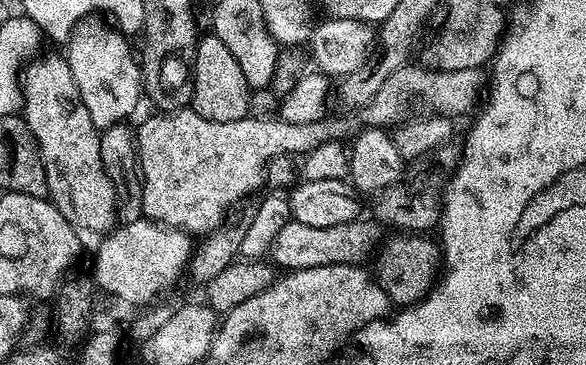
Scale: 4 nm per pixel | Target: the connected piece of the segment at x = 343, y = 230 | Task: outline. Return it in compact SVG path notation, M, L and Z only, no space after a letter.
M372 217L346 221L342 225L326 225L322 229L315 225L302 225L289 221L286 225L282 225L282 229L278 231L278 237L274 237L270 257L285 272L318 269L318 265L335 263L360 265L365 262L363 259L371 260L374 252L381 246L380 228L382 228L381 224Z

